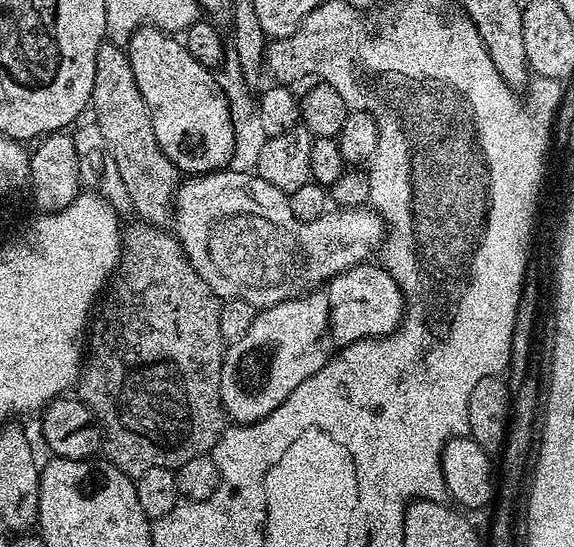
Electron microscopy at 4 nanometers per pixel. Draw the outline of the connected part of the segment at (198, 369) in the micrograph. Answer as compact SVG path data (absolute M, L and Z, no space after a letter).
M135 223L129 228L127 225L123 229L120 266L91 321L90 347L87 349L86 359L83 361L78 381L79 399L87 404L88 409L95 414L96 420L100 423L100 431L104 439L102 448L105 453L108 451L107 459L118 470L122 470L133 478L141 476L146 470L155 468L175 470L181 468L186 462L190 462L190 458L209 455L213 446L220 441L226 427L224 409L220 407L220 379L222 378L222 362L226 347L226 341L222 338L222 329L218 326L221 297L216 296L214 290L210 290L210 286L206 286L206 282L202 282L198 270L194 270L183 246L171 231L155 224Z

